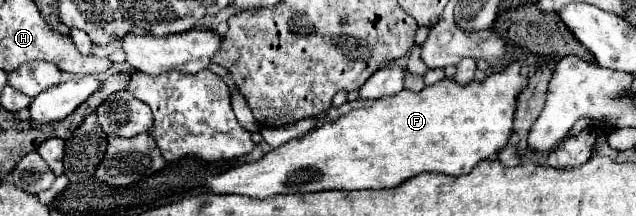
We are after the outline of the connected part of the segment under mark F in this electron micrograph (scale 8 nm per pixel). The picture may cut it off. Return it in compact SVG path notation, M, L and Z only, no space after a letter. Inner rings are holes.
M514 62L500 74L490 74L484 82L470 82L468 86L456 86L450 78L426 86L420 92L402 90L394 96L376 100L354 100L340 108L330 108L324 120L300 138L270 150L260 160L240 164L212 176L204 182L210 194L246 194L250 198L268 198L276 194L308 194L322 190L384 190L400 186L404 180L420 172L440 172L448 176L468 174L480 160L492 158L502 146L506 146L512 132L512 118L516 110L518 94L528 86L528 78L520 74L520 64Z

